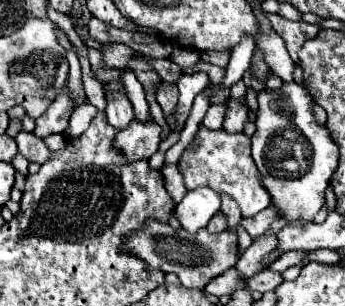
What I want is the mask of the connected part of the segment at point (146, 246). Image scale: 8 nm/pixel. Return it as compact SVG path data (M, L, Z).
M155 220L147 222L145 230L139 230L137 234L129 234L125 238L125 250L139 256L157 270L163 270L167 274L169 272L177 274L185 288L195 288L195 290L203 290L209 280L233 268L239 260L235 230L223 230L219 234L211 234L207 228L203 228L197 234L191 234L183 228L175 230Z

